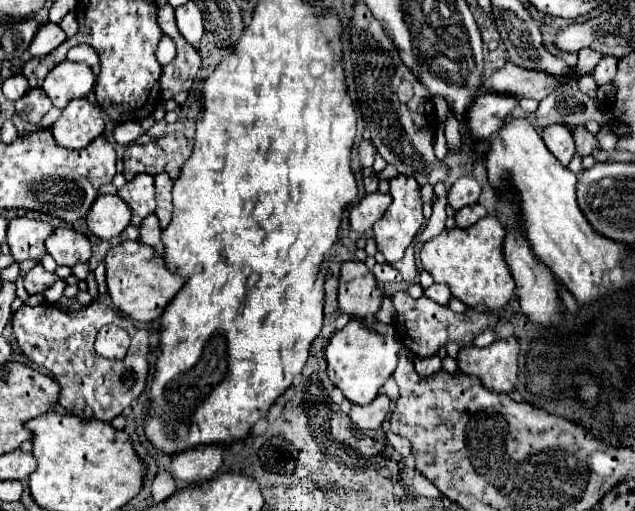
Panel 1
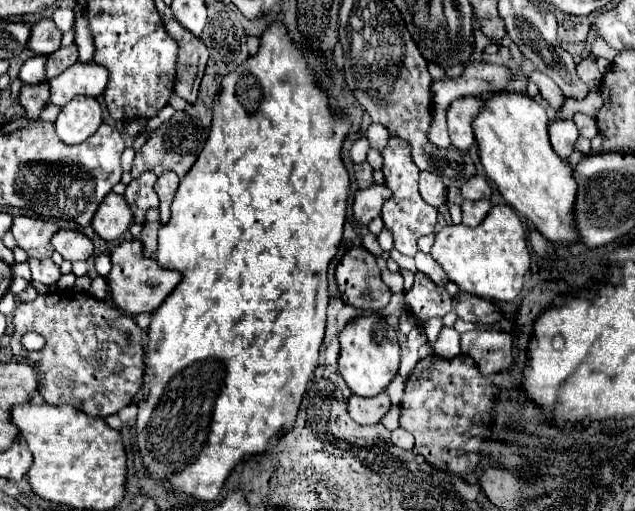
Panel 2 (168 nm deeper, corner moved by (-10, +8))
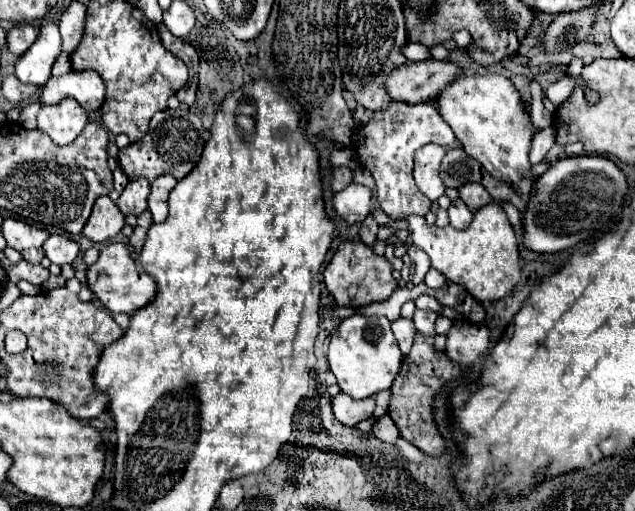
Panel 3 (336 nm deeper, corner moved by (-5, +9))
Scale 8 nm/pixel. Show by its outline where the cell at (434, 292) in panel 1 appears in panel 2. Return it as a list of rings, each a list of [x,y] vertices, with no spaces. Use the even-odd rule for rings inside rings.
[[[417,252],[415,254],[415,264],[417,264],[417,270],[419,272],[425,272],[433,282],[437,282],[439,286],[443,286],[447,282],[447,276],[443,274],[443,270],[437,266],[437,262],[431,258],[431,254],[423,254],[423,252]]]

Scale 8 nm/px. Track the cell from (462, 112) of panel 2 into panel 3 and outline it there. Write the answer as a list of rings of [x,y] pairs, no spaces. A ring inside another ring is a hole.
[[[394,101],[390,109],[374,113],[374,117],[358,129],[358,143],[356,151],[360,157],[360,163],[372,173],[378,189],[378,203],[380,209],[400,221],[410,215],[422,215],[430,211],[430,201],[420,193],[420,189],[414,183],[412,174],[414,166],[414,154],[418,147],[426,143],[438,143],[438,145],[454,145],[458,139],[452,135],[450,125],[442,119],[438,107],[434,103],[398,103]]]

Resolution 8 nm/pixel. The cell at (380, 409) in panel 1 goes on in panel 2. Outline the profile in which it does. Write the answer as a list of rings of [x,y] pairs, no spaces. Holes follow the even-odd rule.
[[[387,392],[371,398],[355,396],[355,394],[347,398],[347,412],[357,424],[377,424],[387,414],[389,408],[391,408],[391,400]]]

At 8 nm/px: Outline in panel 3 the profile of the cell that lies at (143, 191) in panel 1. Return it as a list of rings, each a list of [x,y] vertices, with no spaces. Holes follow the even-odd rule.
[[[138,177],[126,185],[126,189],[120,193],[116,205],[120,211],[126,215],[128,225],[136,225],[136,217],[148,209],[148,193],[150,193],[150,183],[146,177]]]

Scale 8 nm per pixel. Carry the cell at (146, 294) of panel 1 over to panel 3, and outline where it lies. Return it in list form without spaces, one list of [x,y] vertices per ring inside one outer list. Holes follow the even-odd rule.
[[[110,243],[100,251],[98,263],[88,267],[88,287],[94,291],[94,295],[108,311],[128,315],[136,313],[136,309],[142,309],[144,305],[150,305],[158,291],[156,281],[148,273],[136,269],[136,263],[130,257],[130,249],[126,243]]]

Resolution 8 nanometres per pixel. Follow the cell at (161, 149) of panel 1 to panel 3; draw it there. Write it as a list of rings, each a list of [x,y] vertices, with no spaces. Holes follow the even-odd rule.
[[[164,109],[152,117],[150,129],[140,141],[120,149],[118,161],[128,179],[138,179],[140,175],[144,175],[148,181],[154,181],[162,173],[170,173],[176,179],[184,179],[198,163],[206,137],[208,133],[202,127],[200,117],[186,109]]]

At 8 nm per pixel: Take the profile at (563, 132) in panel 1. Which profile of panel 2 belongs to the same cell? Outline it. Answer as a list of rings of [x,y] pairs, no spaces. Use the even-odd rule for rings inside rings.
[[[555,120],[549,124],[551,148],[561,158],[567,158],[573,152],[573,144],[577,138],[579,138],[579,132],[573,120]]]

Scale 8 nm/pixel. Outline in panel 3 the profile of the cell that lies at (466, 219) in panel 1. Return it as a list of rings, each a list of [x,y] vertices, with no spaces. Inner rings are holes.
[[[454,199],[450,209],[448,209],[448,215],[450,215],[450,225],[456,227],[456,229],[466,229],[470,223],[472,223],[472,217],[474,217],[474,211],[470,211],[462,199]]]

